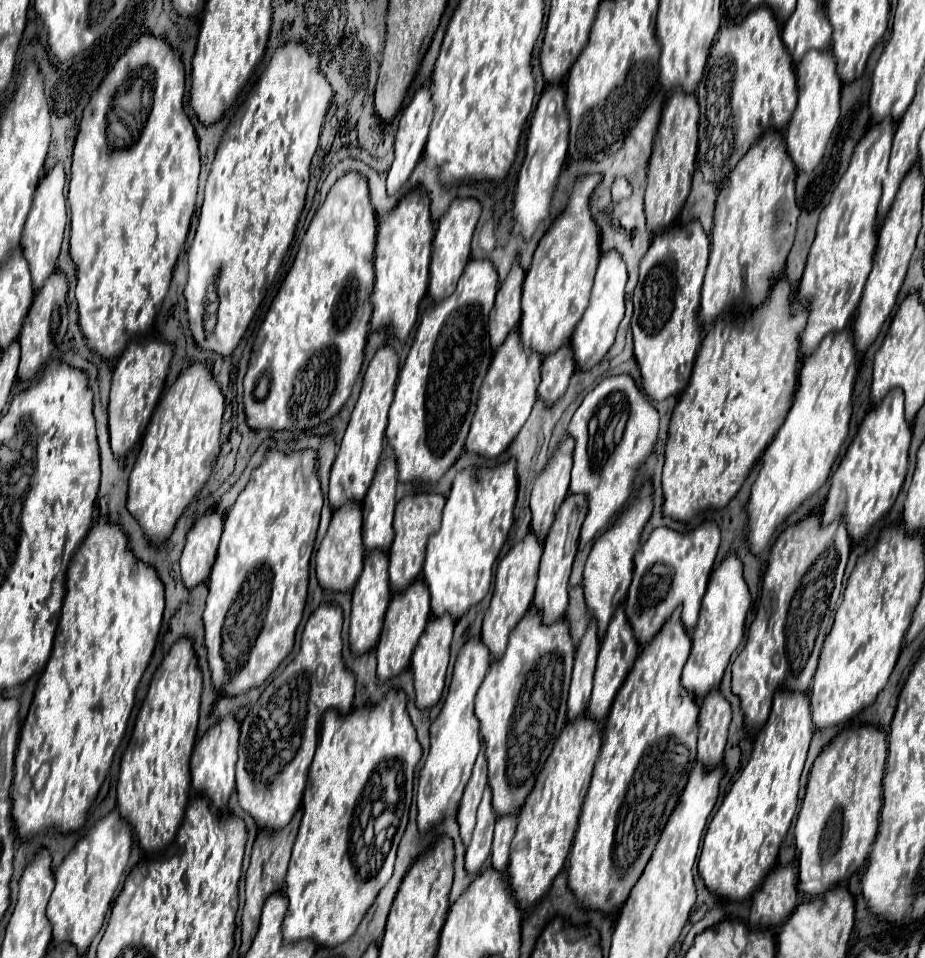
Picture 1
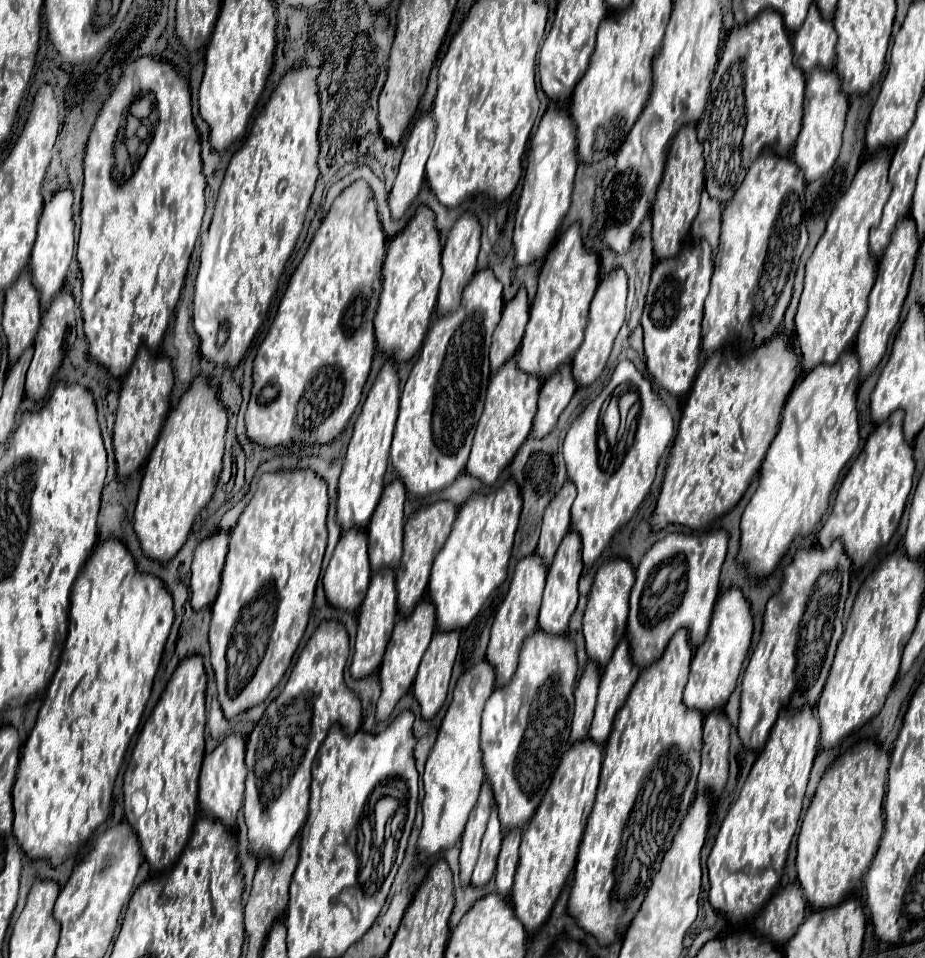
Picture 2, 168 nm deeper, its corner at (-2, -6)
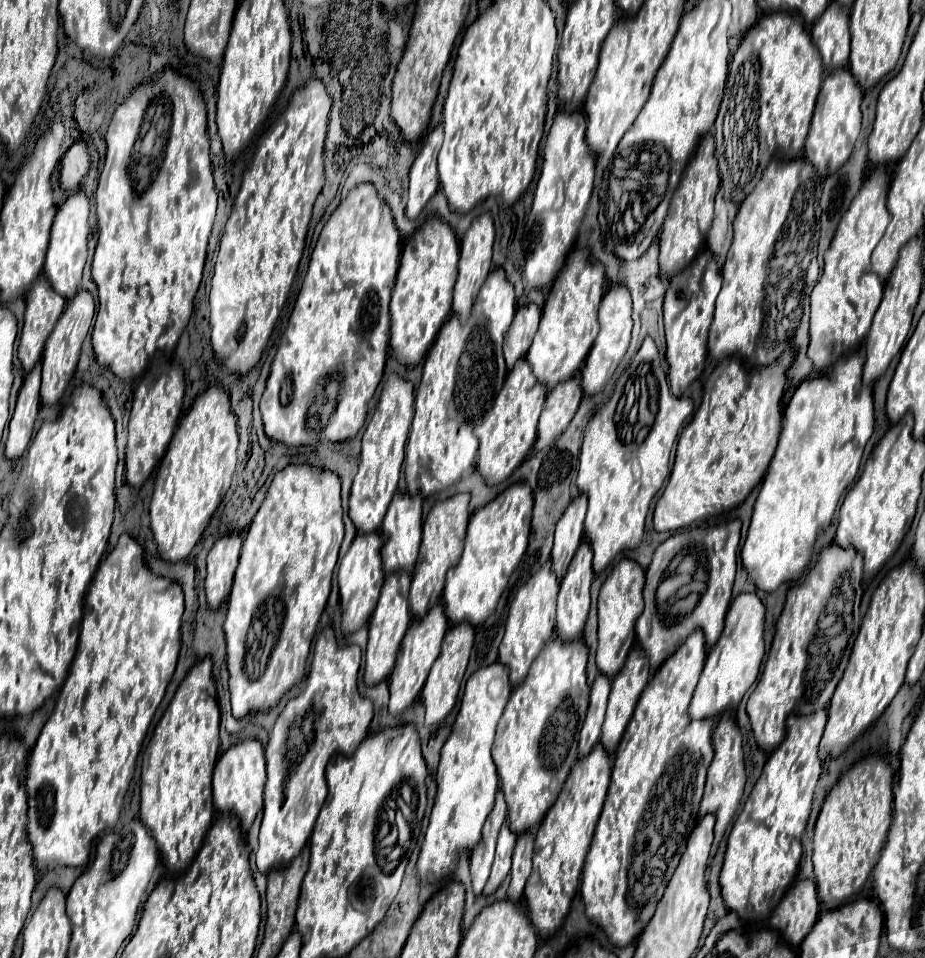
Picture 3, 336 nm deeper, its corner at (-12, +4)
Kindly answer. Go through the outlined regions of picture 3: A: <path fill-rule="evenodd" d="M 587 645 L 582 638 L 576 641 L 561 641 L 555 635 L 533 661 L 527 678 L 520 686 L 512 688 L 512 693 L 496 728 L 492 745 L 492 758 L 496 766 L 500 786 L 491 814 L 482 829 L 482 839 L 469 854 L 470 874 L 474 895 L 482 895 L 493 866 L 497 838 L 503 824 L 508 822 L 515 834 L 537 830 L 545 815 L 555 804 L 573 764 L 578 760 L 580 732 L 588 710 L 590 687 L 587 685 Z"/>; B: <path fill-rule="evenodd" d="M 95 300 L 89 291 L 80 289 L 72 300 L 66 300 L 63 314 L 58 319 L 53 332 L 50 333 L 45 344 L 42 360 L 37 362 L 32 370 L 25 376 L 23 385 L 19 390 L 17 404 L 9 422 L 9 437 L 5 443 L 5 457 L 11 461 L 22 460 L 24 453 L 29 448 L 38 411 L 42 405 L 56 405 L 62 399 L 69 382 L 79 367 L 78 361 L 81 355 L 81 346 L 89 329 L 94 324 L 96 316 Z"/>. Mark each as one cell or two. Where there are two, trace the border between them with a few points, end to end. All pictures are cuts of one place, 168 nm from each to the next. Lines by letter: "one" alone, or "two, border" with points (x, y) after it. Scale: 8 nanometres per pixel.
A: two, border (500, 787), (507, 805), (507, 821)
B: two, border (41, 361), (39, 397), (42, 403)

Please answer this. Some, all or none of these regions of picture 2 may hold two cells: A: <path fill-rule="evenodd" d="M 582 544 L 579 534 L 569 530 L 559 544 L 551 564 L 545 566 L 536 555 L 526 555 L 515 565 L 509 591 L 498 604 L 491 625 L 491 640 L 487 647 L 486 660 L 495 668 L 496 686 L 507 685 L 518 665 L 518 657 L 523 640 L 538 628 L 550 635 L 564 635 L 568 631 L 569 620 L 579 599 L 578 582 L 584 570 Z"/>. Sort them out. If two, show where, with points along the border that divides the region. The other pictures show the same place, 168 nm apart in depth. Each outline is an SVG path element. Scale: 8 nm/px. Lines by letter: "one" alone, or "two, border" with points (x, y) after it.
A: two, border (548, 566), (537, 616), (538, 627)

